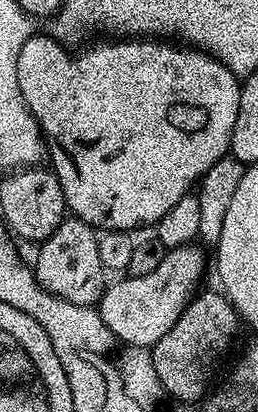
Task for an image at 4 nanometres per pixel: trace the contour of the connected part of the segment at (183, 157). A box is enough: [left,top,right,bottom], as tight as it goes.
[16,33,242,232]

